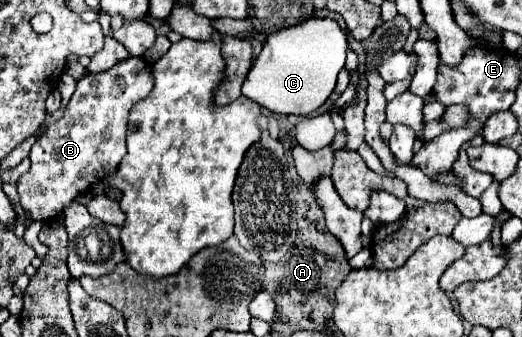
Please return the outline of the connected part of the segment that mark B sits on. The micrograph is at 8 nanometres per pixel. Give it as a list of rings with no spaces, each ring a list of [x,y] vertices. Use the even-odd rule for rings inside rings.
[[[130,56],[108,71],[78,80],[64,116],[52,122],[36,140],[30,150],[32,166],[18,180],[20,204],[32,220],[44,222],[60,214],[78,194],[106,180],[120,166],[126,154],[128,112],[153,88],[151,66],[142,61],[143,57]]]

